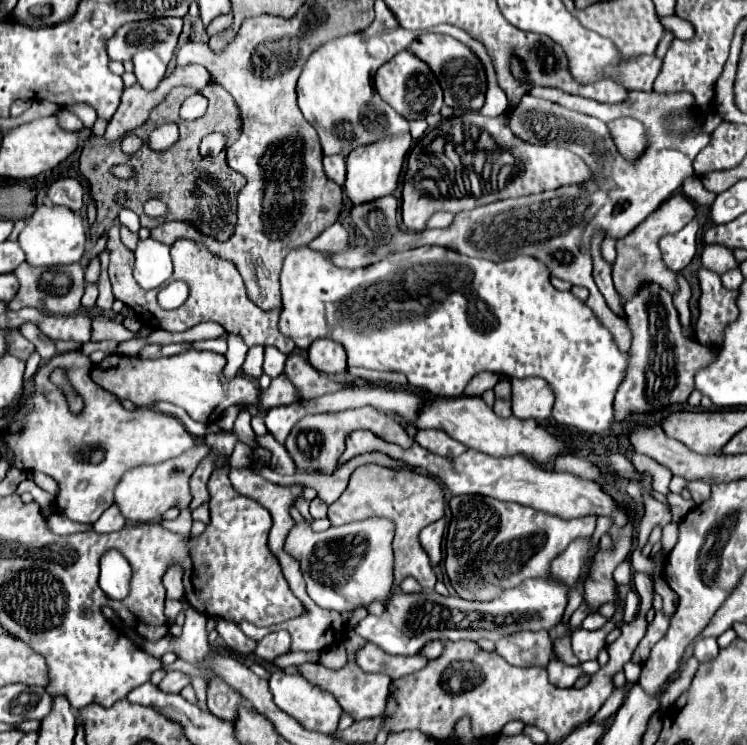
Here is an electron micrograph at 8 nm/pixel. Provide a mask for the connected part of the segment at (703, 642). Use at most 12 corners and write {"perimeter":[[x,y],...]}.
{"perimeter":[[701,638],[693,644],[699,662],[715,658],[719,646],[715,638]]}

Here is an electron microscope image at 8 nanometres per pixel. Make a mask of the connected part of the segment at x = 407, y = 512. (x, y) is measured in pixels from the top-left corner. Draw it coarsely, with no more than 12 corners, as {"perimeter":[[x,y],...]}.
{"perimeter":[[365,464],[329,506],[333,526],[395,524],[395,582],[437,578],[419,532],[443,518],[433,478]]}

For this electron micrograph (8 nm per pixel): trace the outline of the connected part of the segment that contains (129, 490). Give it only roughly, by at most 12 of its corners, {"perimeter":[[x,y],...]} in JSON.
{"perimeter":[[191,452],[137,466],[115,486],[127,522],[155,522],[193,498],[191,474],[209,456]]}

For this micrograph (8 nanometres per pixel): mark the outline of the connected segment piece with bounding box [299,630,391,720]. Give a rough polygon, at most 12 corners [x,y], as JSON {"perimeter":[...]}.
{"perimeter":[[345,632],[347,664],[301,664],[301,676],[331,692],[353,718],[387,708],[391,678],[365,674],[353,660],[366,644]]}

